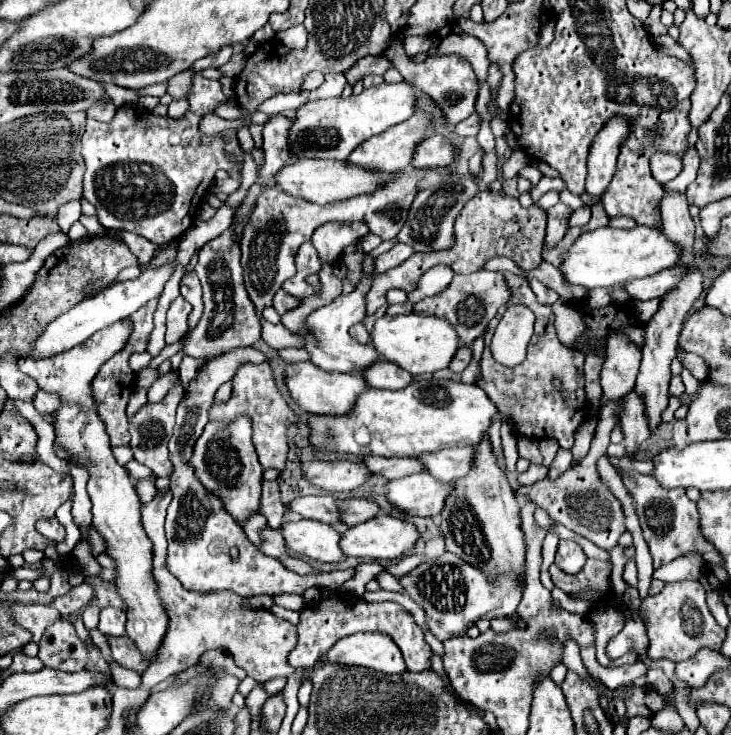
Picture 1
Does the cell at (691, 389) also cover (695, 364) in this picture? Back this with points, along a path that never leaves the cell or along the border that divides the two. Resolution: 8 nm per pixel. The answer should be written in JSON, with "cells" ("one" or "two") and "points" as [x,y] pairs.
{"cells":"two","points":[[684,367],[687,368],[687,370],[689,370],[689,372],[691,372],[691,374],[695,376],[695,378],[699,379],[700,381],[705,381]]}

